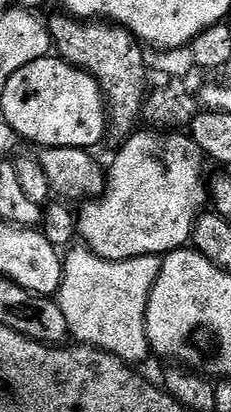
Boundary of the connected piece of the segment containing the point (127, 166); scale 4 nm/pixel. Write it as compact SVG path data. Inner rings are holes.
M142 128L130 135L121 143L122 146L118 150L118 155L114 158L114 163L108 166L108 177L106 180L106 189L102 191L97 198L91 198L81 207L80 213L77 215L78 232L81 241L90 247L90 251L96 256L100 256L104 260L112 260L113 262L123 262L129 258L136 256L148 256L156 254L165 256L174 250L181 250L194 237L194 225L199 214L203 213L205 204L208 202L208 182L202 179L202 162L204 163L204 155L201 148L197 146L186 132L163 132L158 129Z

